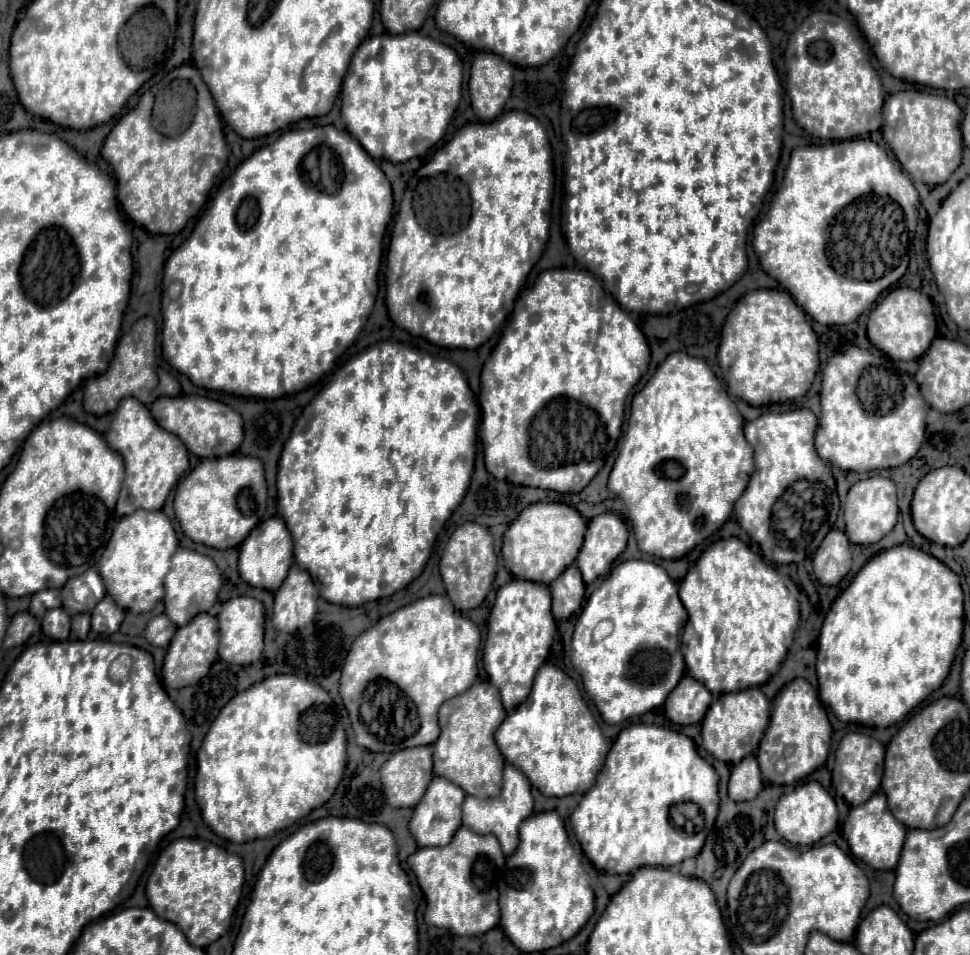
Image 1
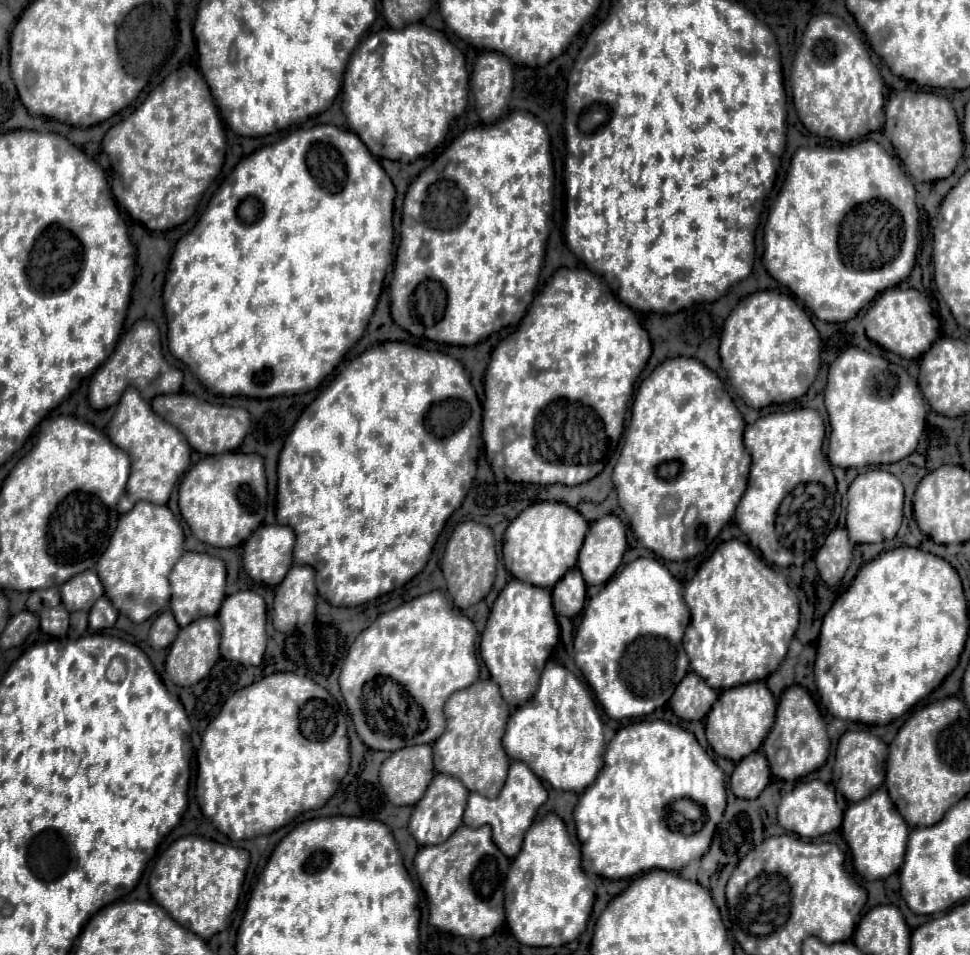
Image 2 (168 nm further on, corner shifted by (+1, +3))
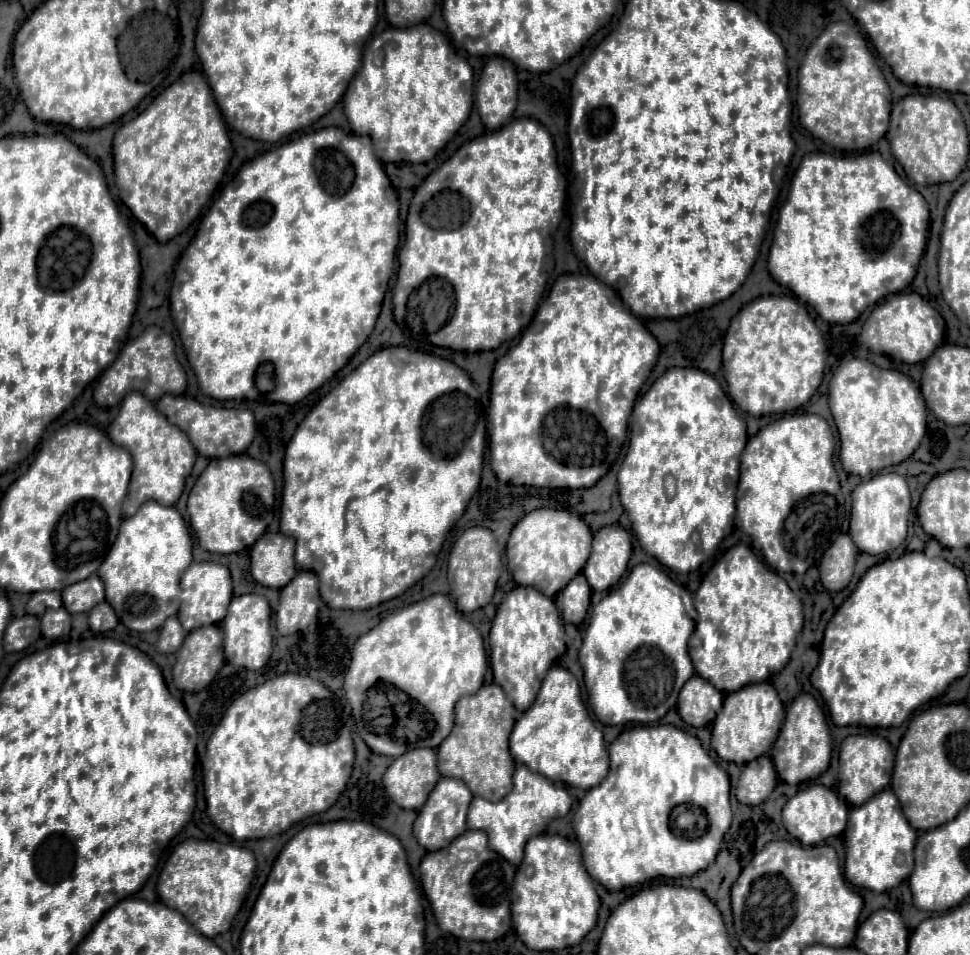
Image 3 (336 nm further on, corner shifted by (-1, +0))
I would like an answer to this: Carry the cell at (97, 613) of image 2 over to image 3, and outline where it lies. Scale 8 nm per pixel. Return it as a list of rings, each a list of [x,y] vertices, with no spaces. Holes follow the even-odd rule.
[[[101,602],[89,612],[89,628],[99,634],[99,632],[109,632],[117,626],[117,616],[113,608],[107,602]]]

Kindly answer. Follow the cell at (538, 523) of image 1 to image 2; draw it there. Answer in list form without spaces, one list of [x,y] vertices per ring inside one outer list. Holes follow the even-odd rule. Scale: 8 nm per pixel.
[[[535,503],[527,507],[517,519],[513,519],[503,535],[503,563],[505,569],[537,587],[553,587],[565,571],[569,571],[577,563],[577,555],[589,523],[581,517],[581,513],[565,503]]]

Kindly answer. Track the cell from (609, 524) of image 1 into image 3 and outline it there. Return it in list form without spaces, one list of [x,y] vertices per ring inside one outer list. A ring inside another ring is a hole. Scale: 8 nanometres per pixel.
[[[605,526],[593,536],[593,552],[583,568],[583,576],[597,592],[615,586],[627,570],[631,558],[631,536],[625,528]]]

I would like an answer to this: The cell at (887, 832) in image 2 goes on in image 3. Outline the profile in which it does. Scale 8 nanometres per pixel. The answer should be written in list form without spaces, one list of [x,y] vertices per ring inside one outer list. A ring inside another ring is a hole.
[[[891,782],[883,792],[875,794],[875,798],[851,810],[843,840],[847,848],[845,878],[853,886],[873,892],[887,892],[909,878],[913,870],[913,848],[917,832],[903,816],[903,806],[899,798],[895,798]]]

